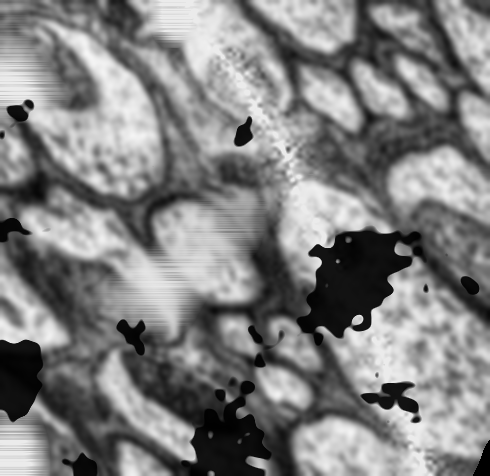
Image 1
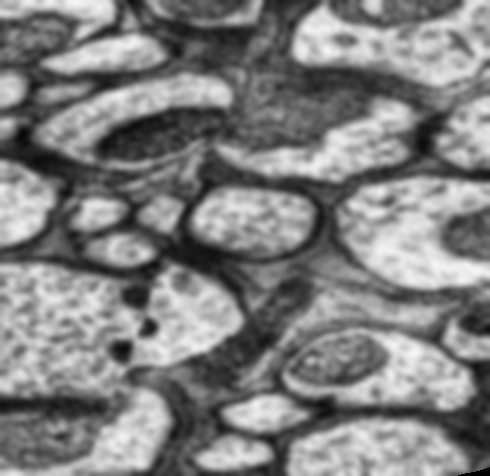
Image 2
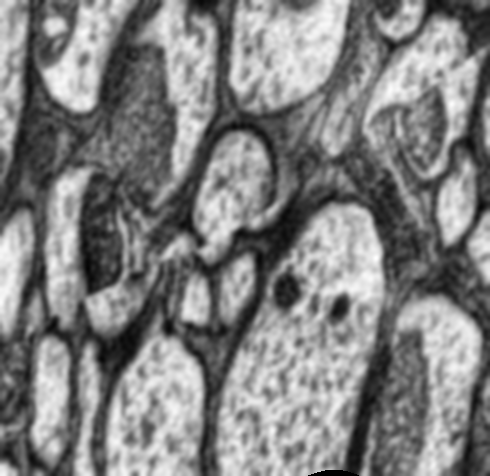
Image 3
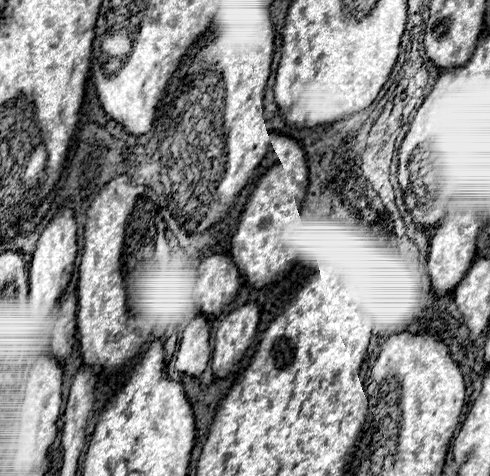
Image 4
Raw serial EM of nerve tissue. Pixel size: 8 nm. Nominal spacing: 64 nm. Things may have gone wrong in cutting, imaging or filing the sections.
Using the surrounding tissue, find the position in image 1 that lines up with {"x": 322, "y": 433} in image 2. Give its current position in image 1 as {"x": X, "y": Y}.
{"x": 298, "y": 38}

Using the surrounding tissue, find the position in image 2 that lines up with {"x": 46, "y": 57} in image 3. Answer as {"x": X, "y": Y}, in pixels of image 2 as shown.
{"x": 340, "y": 3}

